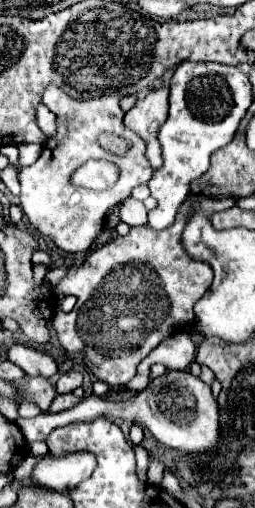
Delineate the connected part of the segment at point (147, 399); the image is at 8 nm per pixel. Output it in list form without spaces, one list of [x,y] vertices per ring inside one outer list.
[[[168,370],[162,376],[168,376],[168,378],[156,378],[154,382],[150,382],[148,388],[144,388],[130,400],[114,402],[114,400],[98,398],[92,394],[80,400],[70,410],[64,410],[58,414],[38,414],[34,418],[18,418],[16,424],[22,430],[26,442],[34,442],[34,440],[46,440],[54,428],[60,428],[72,422],[94,422],[96,418],[110,416],[112,420],[122,420],[130,426],[132,424],[146,426],[158,442],[170,448],[178,448],[180,452],[210,452],[218,444],[218,434],[220,434],[218,404],[212,398],[210,386],[204,384],[200,378],[192,376],[188,370]]]

